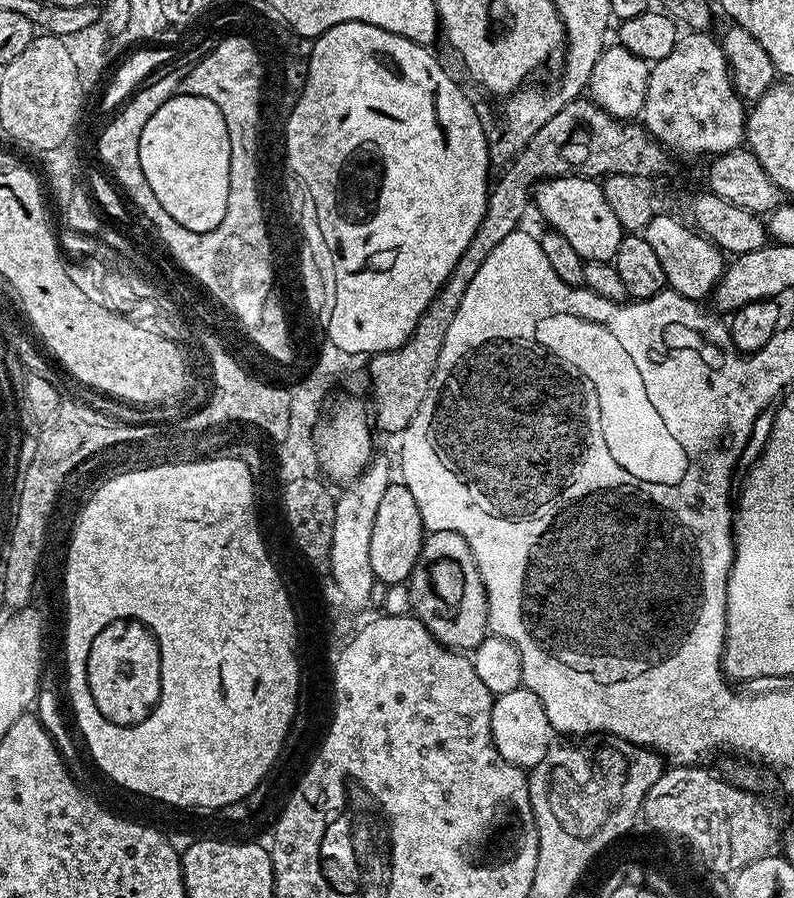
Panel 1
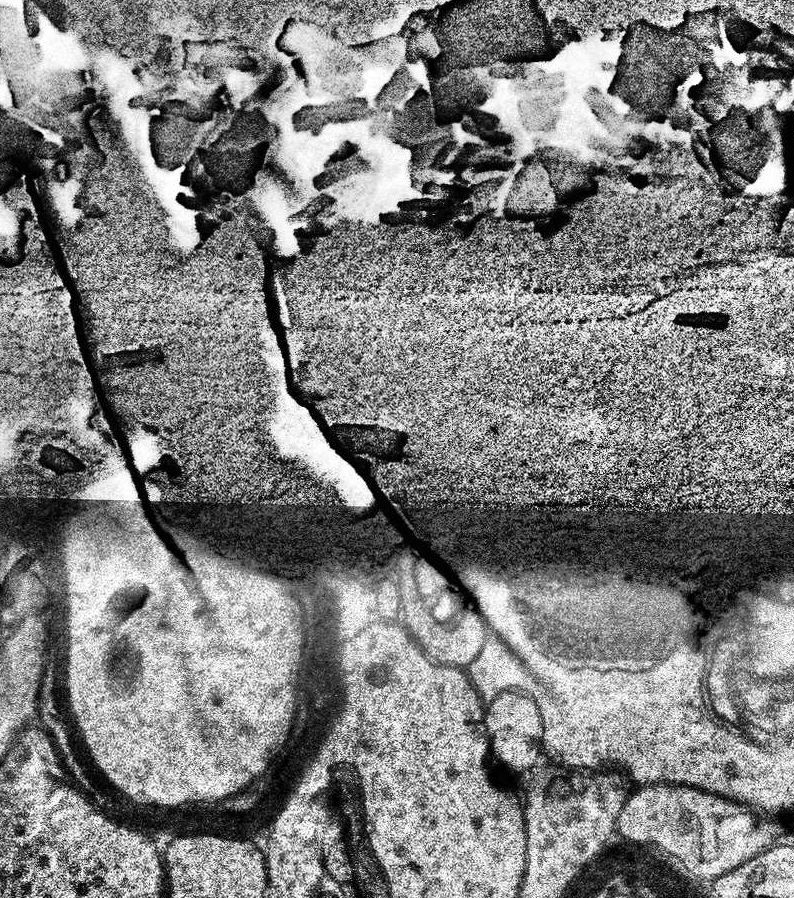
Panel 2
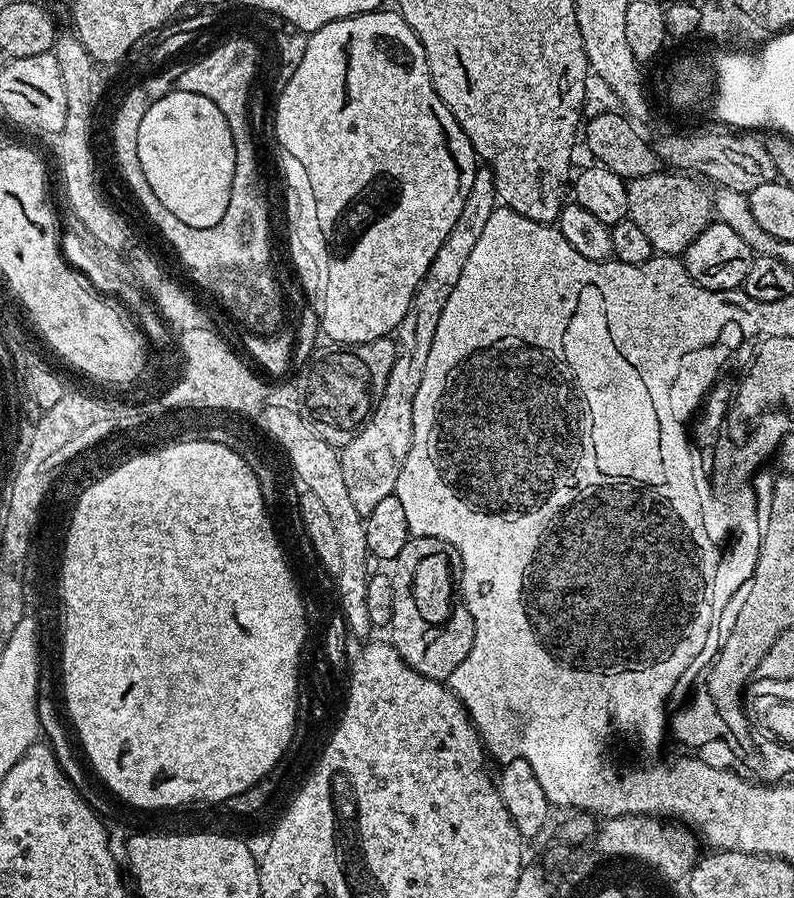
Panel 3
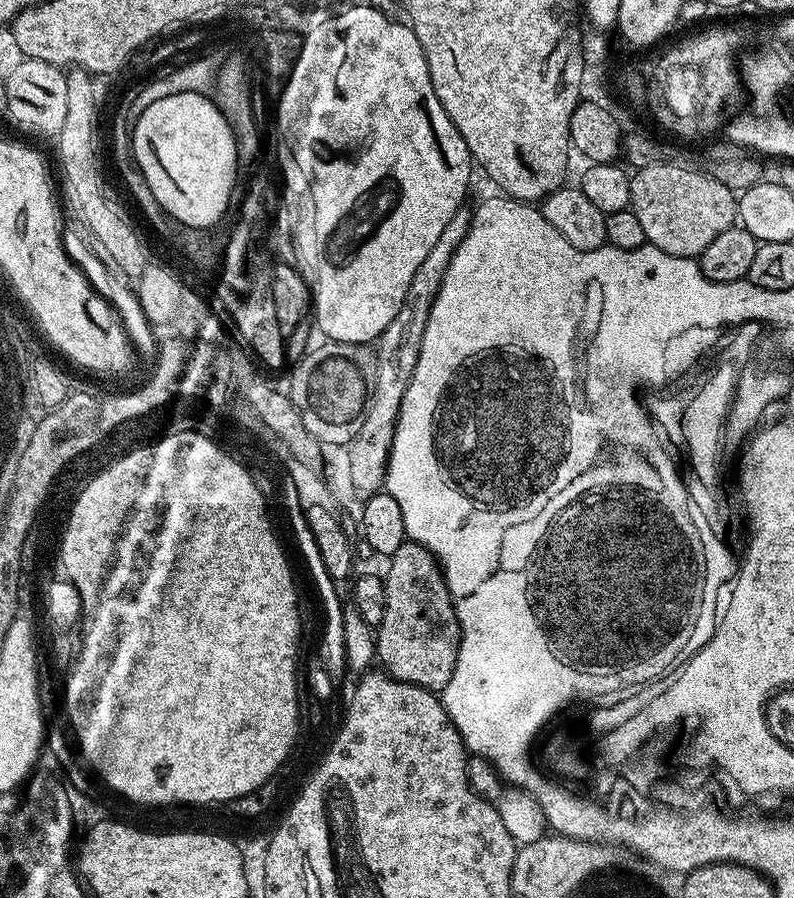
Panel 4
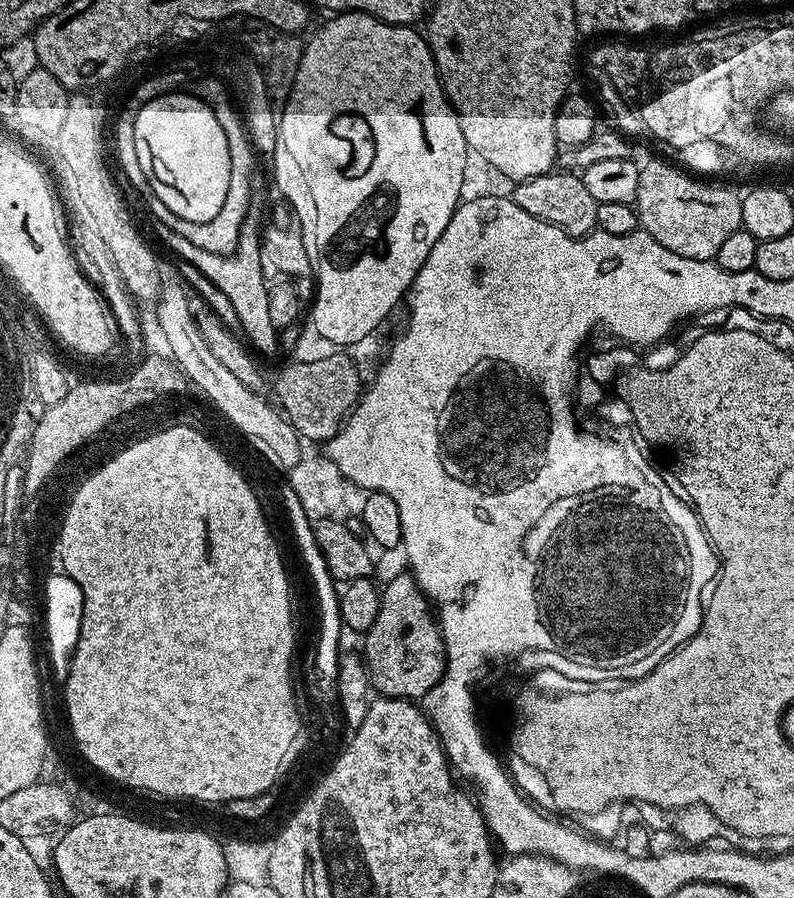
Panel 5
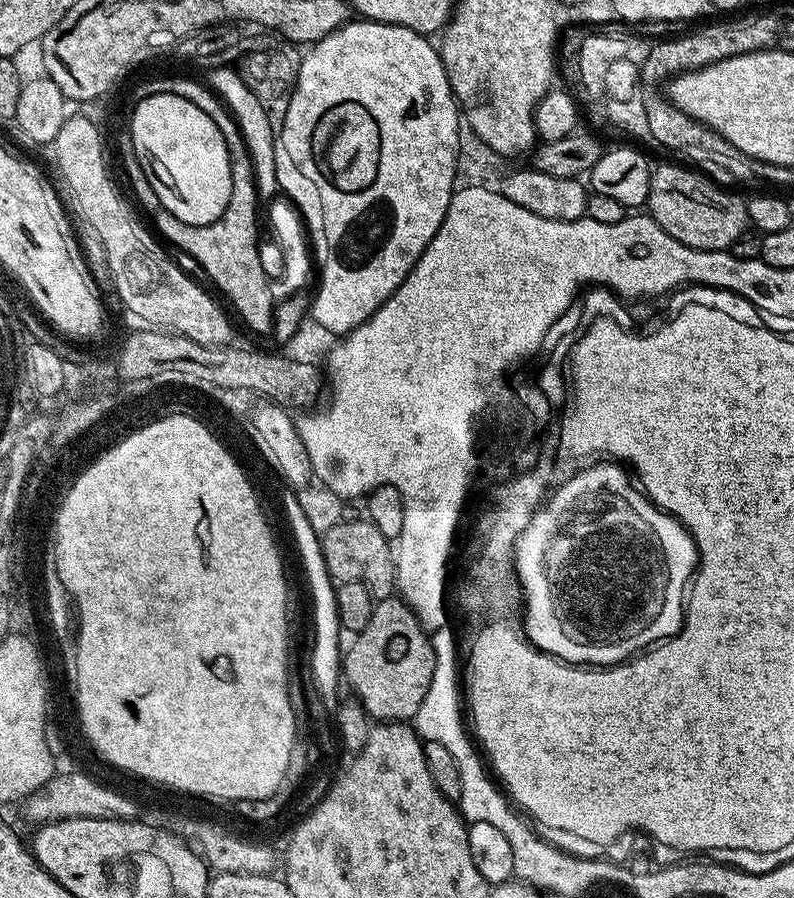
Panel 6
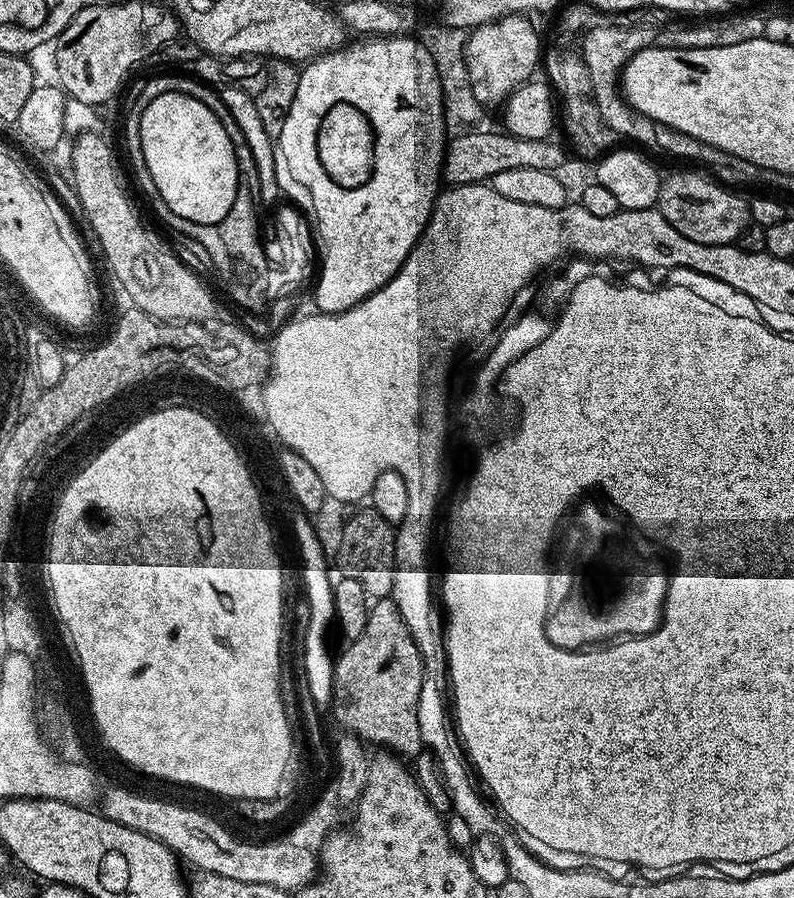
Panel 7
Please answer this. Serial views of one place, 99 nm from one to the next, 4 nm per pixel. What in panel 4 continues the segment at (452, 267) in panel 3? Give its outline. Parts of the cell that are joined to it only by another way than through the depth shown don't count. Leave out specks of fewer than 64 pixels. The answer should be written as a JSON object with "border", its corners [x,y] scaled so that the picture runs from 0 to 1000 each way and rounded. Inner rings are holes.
{"border":[[[576,239],[572,248],[562,252],[562,256],[557,256],[552,269],[547,269],[547,278],[542,278],[542,283],[537,283],[537,287],[531,291],[531,296],[526,296],[521,311],[516,314],[516,323],[511,323],[511,332],[506,332],[506,341],[501,344],[501,350],[496,350],[491,363],[486,363],[486,367],[481,367],[479,378],[472,380],[474,416],[469,425],[469,438],[463,440],[458,462],[436,499],[441,514],[441,537],[455,553],[470,552],[472,548],[484,543],[484,529],[494,504],[496,479],[501,470],[501,461],[506,457],[506,443],[511,443],[511,430],[516,430],[521,408],[526,408],[526,394],[531,390],[531,376],[537,372],[537,359],[542,354],[542,345],[552,332],[557,310],[562,310],[567,287],[572,287],[582,265],[587,265],[589,246],[588,239]]]}

